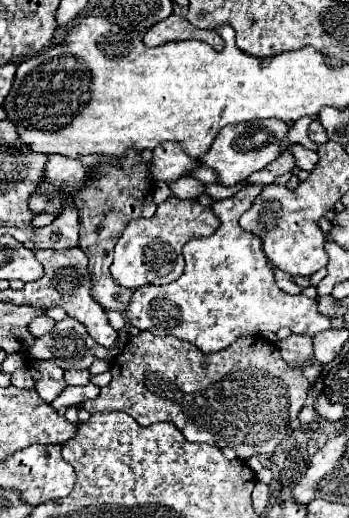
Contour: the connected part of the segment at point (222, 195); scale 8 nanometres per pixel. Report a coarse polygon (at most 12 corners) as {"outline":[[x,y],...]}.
{"outline":[[245,180],[233,187],[206,185],[205,193],[214,199],[234,196],[245,187]]}

